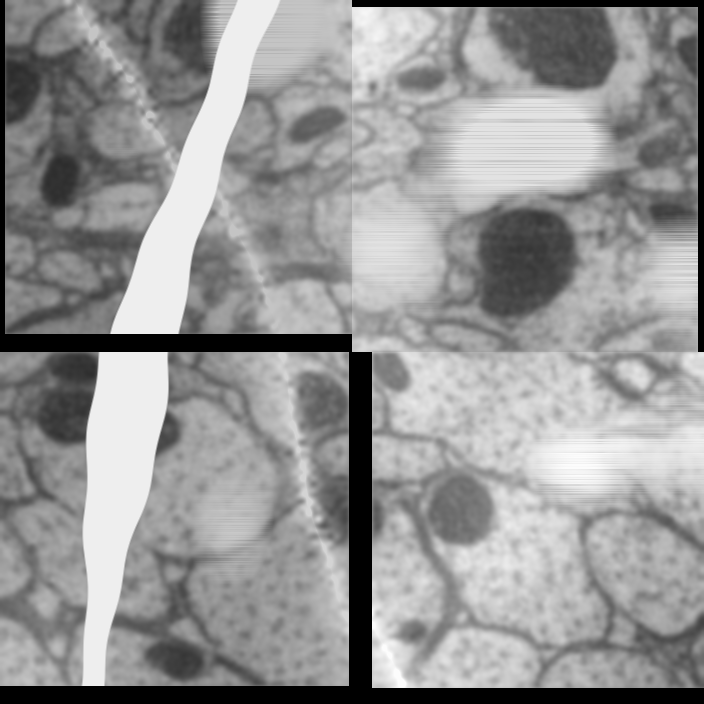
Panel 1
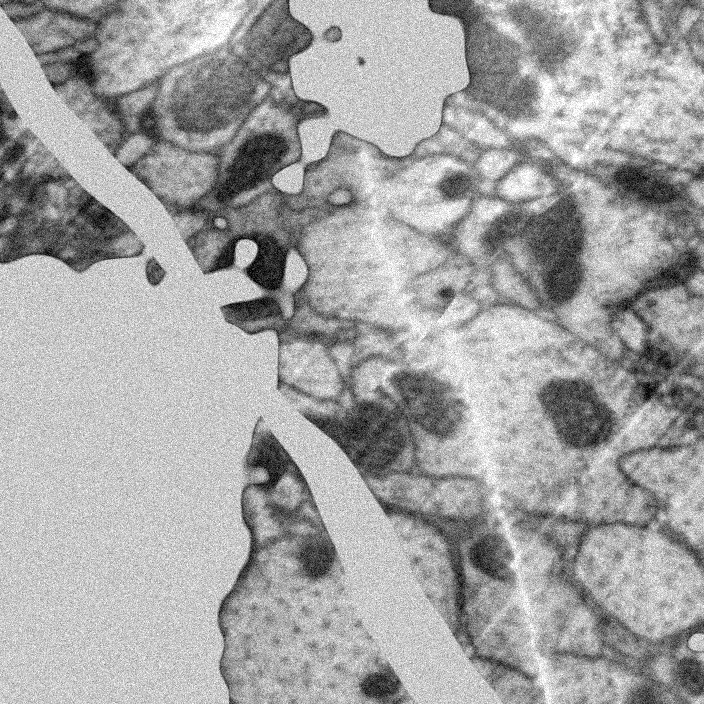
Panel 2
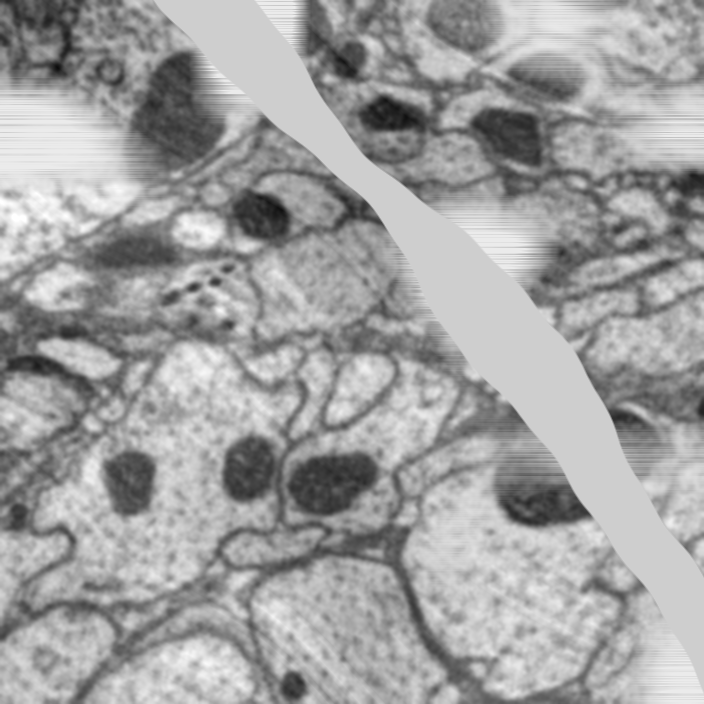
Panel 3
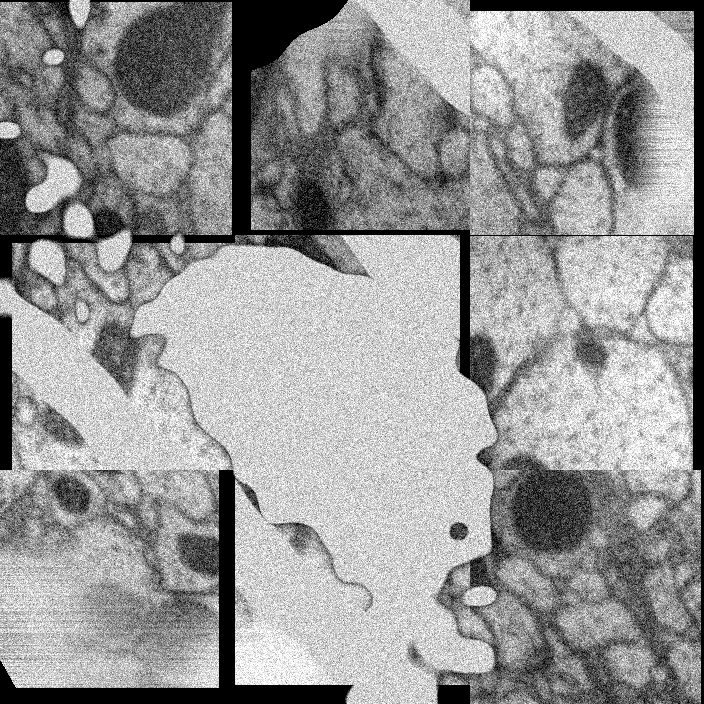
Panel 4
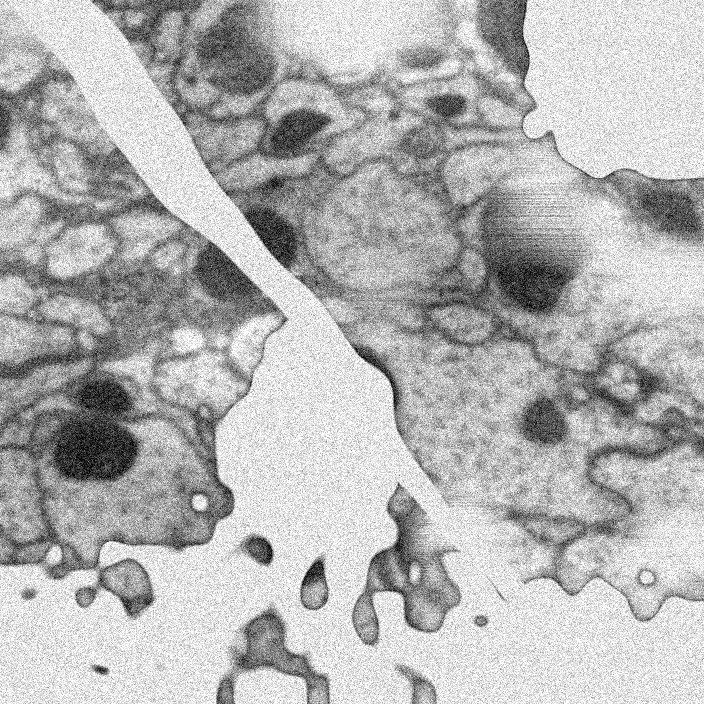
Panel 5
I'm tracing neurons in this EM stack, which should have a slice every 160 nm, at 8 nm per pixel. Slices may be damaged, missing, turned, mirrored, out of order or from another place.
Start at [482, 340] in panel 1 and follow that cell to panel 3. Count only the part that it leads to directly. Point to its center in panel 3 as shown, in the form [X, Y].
[282, 362]

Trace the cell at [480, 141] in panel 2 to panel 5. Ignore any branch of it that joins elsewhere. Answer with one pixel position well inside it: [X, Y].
[495, 113]

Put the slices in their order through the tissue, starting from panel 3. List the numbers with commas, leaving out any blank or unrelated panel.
3, 2, 4, 5, 1

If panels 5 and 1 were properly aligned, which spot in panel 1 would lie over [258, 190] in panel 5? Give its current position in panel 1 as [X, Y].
[264, 182]

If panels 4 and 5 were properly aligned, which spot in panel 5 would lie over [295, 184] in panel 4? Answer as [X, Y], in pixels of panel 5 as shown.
[684, 217]

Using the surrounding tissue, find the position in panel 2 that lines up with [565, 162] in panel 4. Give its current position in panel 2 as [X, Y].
[345, 370]

